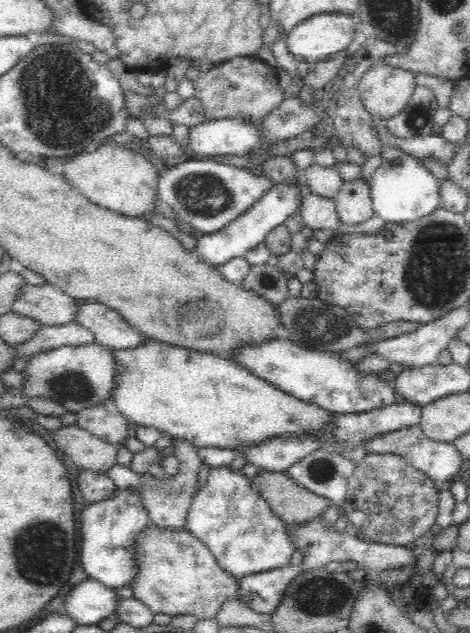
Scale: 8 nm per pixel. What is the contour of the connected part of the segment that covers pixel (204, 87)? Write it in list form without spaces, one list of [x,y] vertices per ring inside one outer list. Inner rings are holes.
[[[255,55],[235,56],[223,63],[207,65],[194,81],[194,96],[203,105],[208,121],[241,117],[261,122],[264,116],[271,114],[285,100],[285,91],[279,85],[276,69]]]

